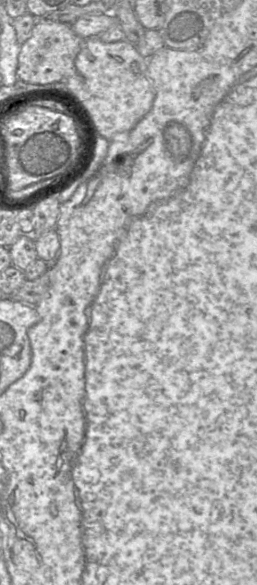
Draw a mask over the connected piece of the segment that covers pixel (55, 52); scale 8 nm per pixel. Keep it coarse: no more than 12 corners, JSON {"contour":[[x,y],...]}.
{"contour":[[37,19],[17,78],[46,85],[74,75],[84,40]]}

